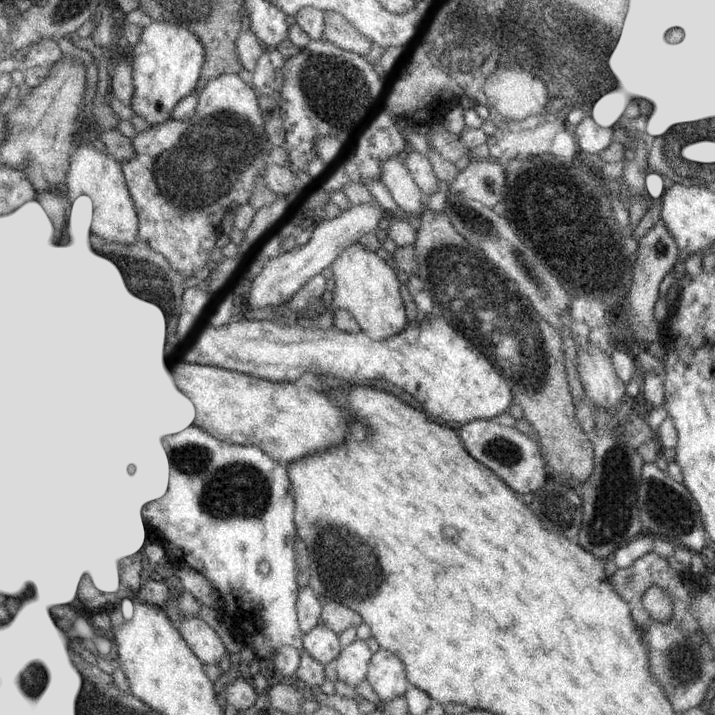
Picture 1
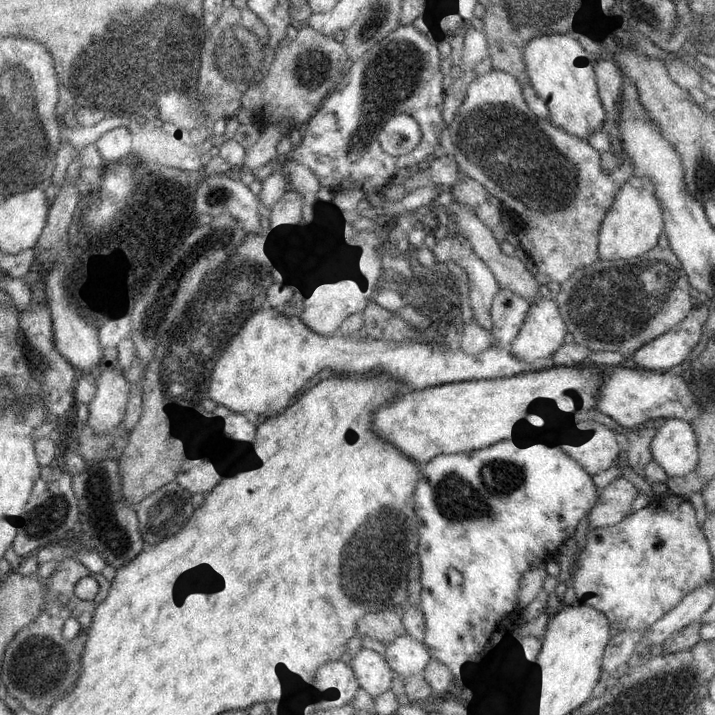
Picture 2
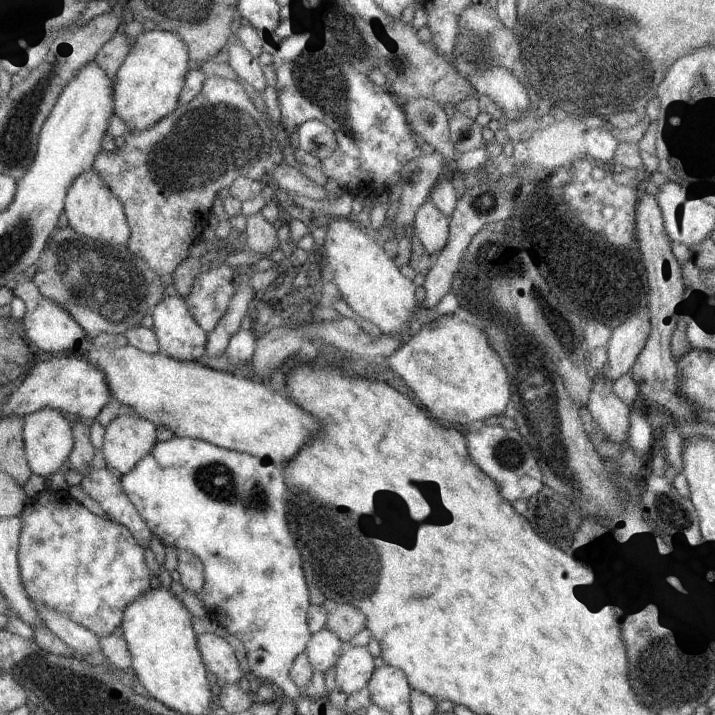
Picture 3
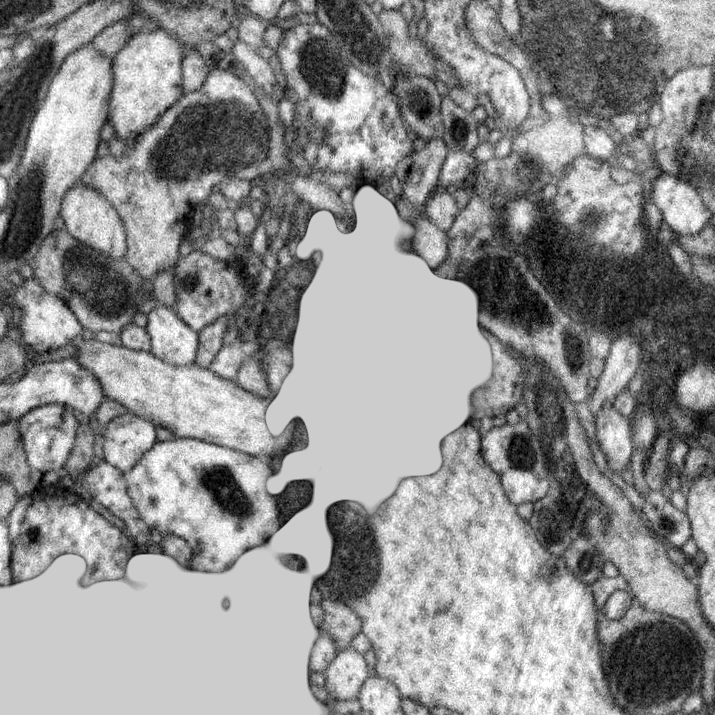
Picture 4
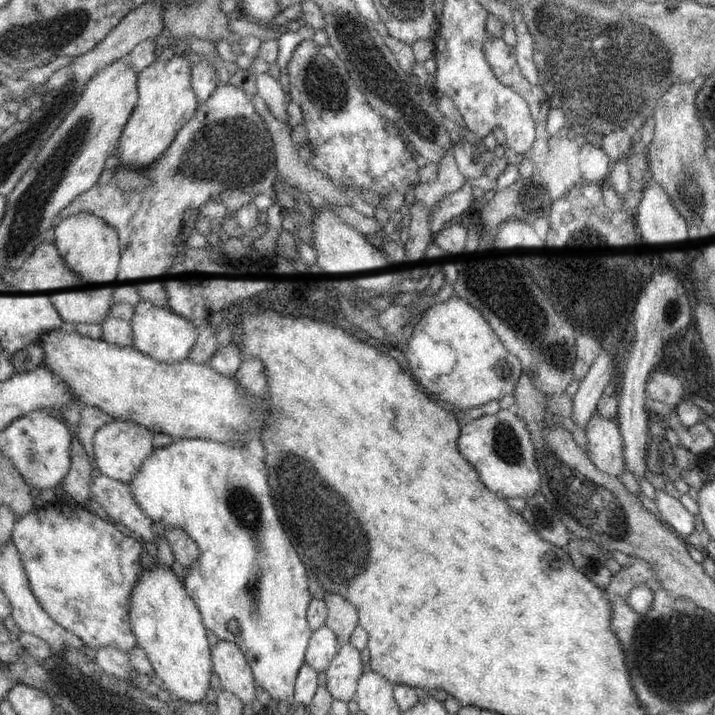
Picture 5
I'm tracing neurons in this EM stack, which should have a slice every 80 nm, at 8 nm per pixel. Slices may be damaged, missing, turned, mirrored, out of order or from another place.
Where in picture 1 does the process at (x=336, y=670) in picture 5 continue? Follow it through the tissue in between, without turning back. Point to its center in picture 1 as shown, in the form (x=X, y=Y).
(x=350, y=666)

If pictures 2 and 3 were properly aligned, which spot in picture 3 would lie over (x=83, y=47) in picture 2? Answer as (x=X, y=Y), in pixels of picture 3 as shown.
(x=640, y=49)

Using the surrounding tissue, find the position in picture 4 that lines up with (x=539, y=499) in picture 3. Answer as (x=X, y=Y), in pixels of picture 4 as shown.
(x=545, y=502)

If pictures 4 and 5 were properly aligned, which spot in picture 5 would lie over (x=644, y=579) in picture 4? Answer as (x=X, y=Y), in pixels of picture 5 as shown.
(x=667, y=573)

